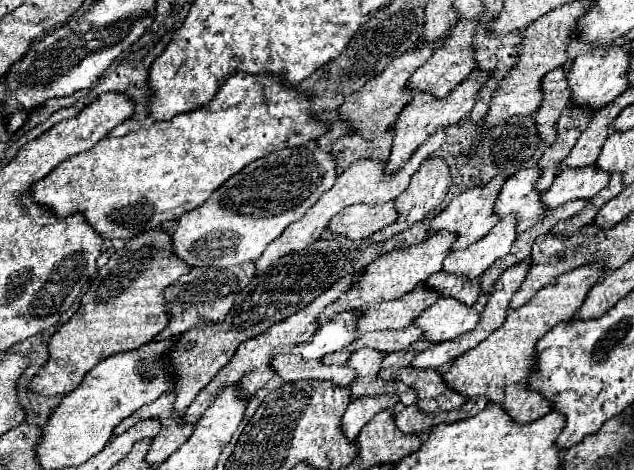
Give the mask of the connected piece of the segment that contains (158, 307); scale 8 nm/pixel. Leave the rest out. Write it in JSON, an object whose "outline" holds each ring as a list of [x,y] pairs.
{"outline":[[[151,229],[129,239],[125,247],[113,253],[107,265],[97,271],[97,277],[81,299],[77,315],[49,339],[49,359],[31,379],[29,391],[41,397],[65,395],[103,359],[151,343],[169,321],[163,289],[187,271],[189,267],[173,255],[171,235],[167,231]]]}

